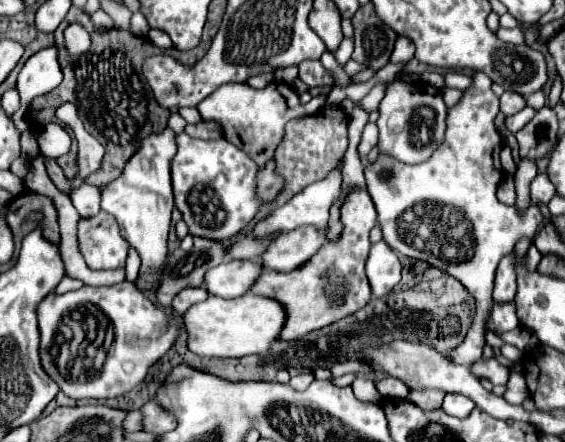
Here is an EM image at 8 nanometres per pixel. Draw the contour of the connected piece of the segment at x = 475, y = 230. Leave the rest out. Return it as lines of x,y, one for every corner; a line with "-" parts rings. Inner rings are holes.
484,73
474,75
474,85
464,91
456,107
448,109
446,139
430,161
404,165
392,157
380,155
374,165
366,167
368,193
376,205
384,241
394,251
412,259
430,261
434,257
434,265
460,279
476,299
476,319
464,343
450,353
452,361
464,367
482,357
486,321
494,305
494,275
500,259
512,253
520,237
534,237
544,219
534,205
524,215
518,215
514,207
496,199
496,187
504,177
500,165
504,143
494,125
498,97
492,93
490,85
492,81
-
384,171
390,171
388,179
382,179

